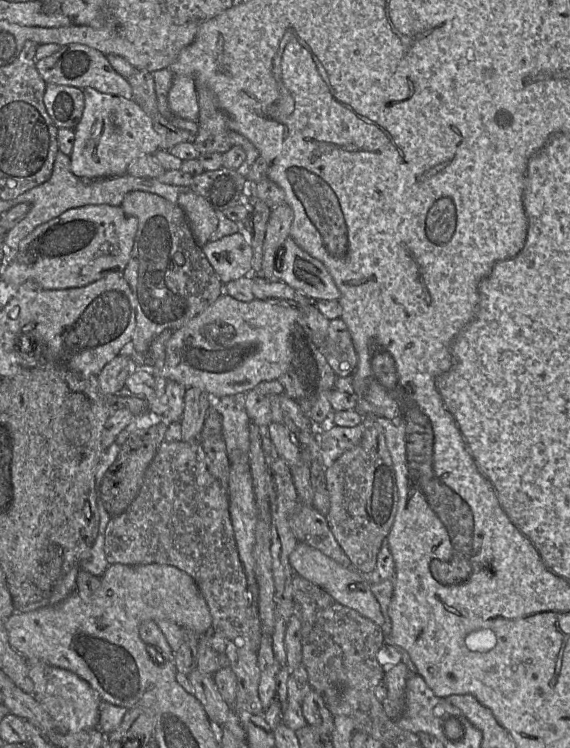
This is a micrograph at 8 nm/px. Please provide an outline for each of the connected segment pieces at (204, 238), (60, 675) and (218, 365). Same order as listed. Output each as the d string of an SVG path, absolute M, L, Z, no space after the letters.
M192 190L179 194L178 205L186 214L197 244L203 247L210 241L211 235L218 226L218 218L214 208L205 198Z
M39 660L28 661L29 677L33 682L33 697L56 722L60 732L80 732L98 728L101 699L90 685L75 673L51 666Z
M222 293L213 304L174 331L167 340L165 358L160 367L161 380L172 380L185 388L199 388L213 399L238 393L246 394L263 381L278 380L292 368L289 335L299 313L298 308L289 305L279 305L256 298L242 302Z

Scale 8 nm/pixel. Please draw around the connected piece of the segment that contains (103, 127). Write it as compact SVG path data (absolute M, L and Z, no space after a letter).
M86 87L82 117L74 129L75 139L70 157L72 173L82 180L97 180L121 176L127 173L130 163L144 155L154 155L160 149L160 136L153 127L152 118L132 98L106 94L92 87Z

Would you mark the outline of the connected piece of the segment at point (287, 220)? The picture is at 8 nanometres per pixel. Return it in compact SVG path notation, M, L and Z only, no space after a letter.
M283 203L271 209L269 220L266 226L264 243L263 243L263 260L262 260L261 272L259 275L254 275L254 276L262 276L263 278L273 282L281 281L280 273L281 273L281 265L282 265L281 262L282 249L286 238L290 236L290 228L291 228L292 221L293 221L293 211L287 203Z

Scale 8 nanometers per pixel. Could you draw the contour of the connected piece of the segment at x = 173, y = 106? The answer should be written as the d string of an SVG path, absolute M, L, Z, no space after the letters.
M174 75L168 92L171 112L182 119L197 121L199 114L196 82L192 76Z

